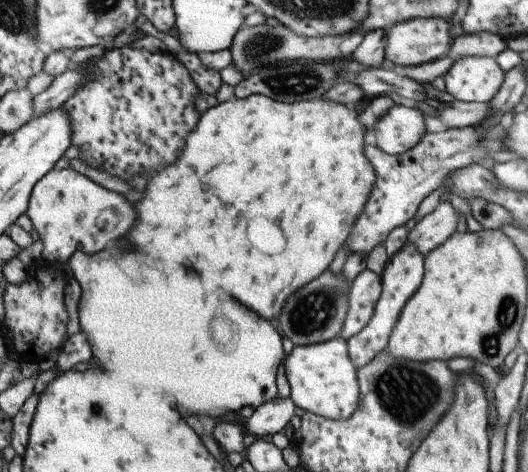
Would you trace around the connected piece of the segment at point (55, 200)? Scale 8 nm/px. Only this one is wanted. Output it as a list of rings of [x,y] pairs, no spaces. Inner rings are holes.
[[[69,168],[50,169],[30,191],[25,210],[32,227],[42,243],[40,255],[50,264],[67,264],[79,243],[85,255],[93,255],[105,247],[107,241],[123,235],[131,223],[131,205],[119,197],[121,193],[109,191],[91,179]]]

